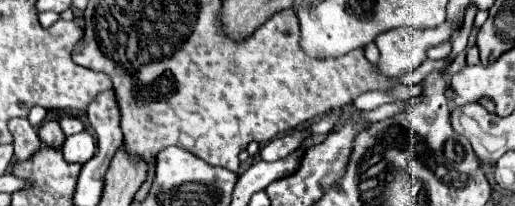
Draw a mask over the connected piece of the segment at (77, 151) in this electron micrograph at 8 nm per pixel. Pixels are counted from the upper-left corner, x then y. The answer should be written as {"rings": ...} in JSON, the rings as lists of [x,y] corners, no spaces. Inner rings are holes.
{"rings":[[[80,132],[80,134],[72,134],[66,138],[66,142],[62,144],[62,152],[64,152],[64,158],[68,162],[78,162],[78,164],[84,164],[88,162],[94,152],[96,152],[96,142],[92,138],[90,132]]]}

